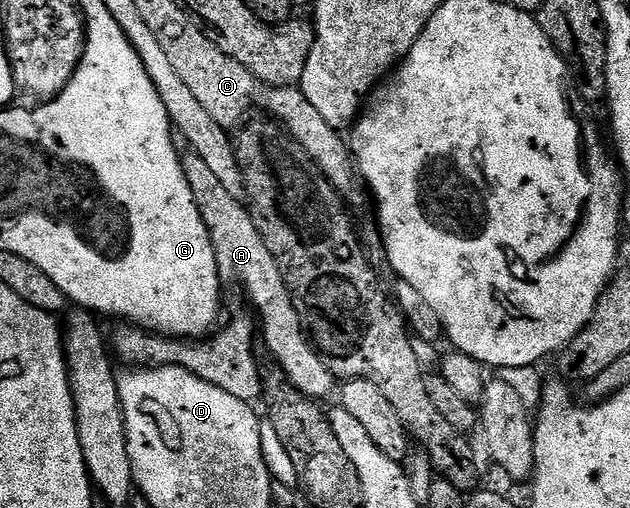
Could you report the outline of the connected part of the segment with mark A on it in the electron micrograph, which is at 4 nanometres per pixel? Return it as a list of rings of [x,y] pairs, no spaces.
[[[188,154],[183,157],[183,162],[190,190],[194,190],[196,205],[212,239],[221,277],[225,281],[240,280],[249,302],[260,315],[260,324],[264,327],[264,344],[268,347],[269,354],[280,363],[277,364],[279,371],[284,373],[288,383],[303,396],[311,396],[317,402],[323,401],[323,396],[332,392],[332,371],[325,366],[319,351],[304,332],[300,316],[294,310],[294,302],[282,278],[282,270],[278,270],[274,254],[266,250],[266,242],[262,242],[262,234],[258,234],[254,226],[251,211],[222,187],[222,182],[218,182],[218,178],[208,169],[206,162],[202,162],[202,158]]]

